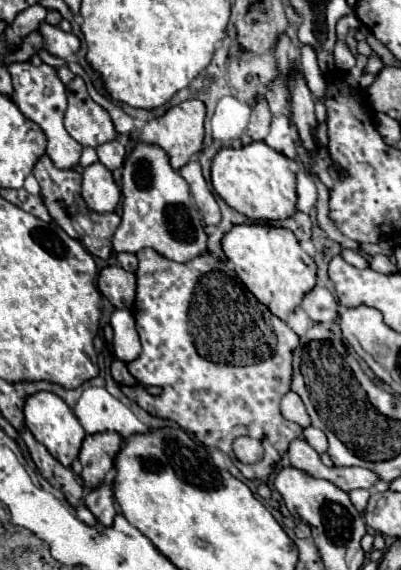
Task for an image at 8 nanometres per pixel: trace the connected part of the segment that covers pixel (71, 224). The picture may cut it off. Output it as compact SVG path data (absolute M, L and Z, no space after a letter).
M49 156L39 158L39 162L33 168L33 176L37 178L39 186L41 186L41 196L45 206L49 208L49 214L53 216L53 220L75 240L79 240L93 256L99 256L103 260L107 260L113 252L111 248L111 240L113 234L121 222L121 218L111 212L111 214L95 214L89 212L83 198L81 198L81 174L77 174L75 170L57 170L53 166L53 162L49 160Z

